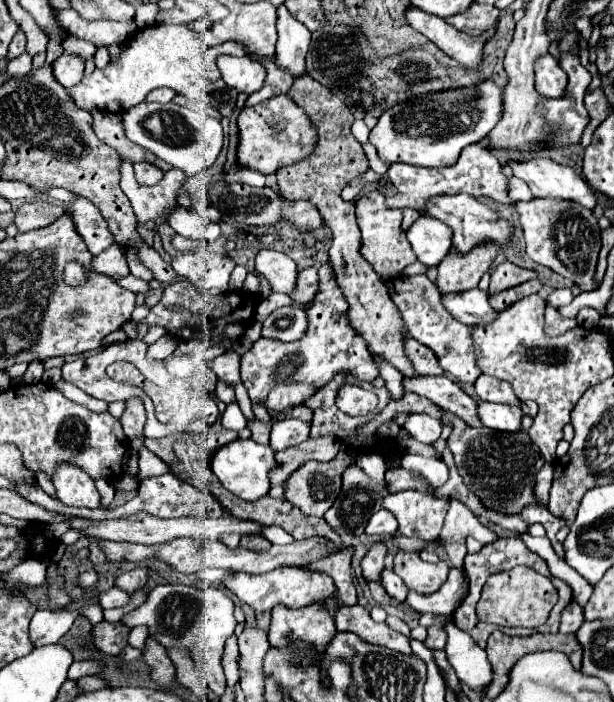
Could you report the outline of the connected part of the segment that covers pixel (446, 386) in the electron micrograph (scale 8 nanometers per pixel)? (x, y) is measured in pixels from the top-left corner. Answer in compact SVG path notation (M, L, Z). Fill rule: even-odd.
M448 376L404 378L404 386L408 392L416 392L420 396L426 396L442 410L460 416L466 424L470 424L474 428L482 426L482 422L478 418L478 404Z

